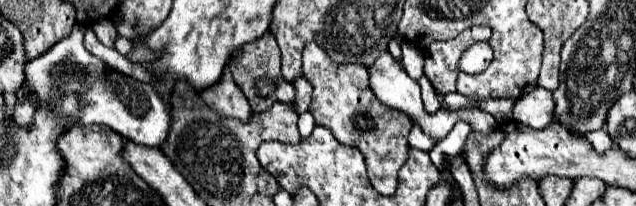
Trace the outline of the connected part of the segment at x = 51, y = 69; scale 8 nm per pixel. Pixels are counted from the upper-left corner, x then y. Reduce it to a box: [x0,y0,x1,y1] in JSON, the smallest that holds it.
[23,23,171,147]

